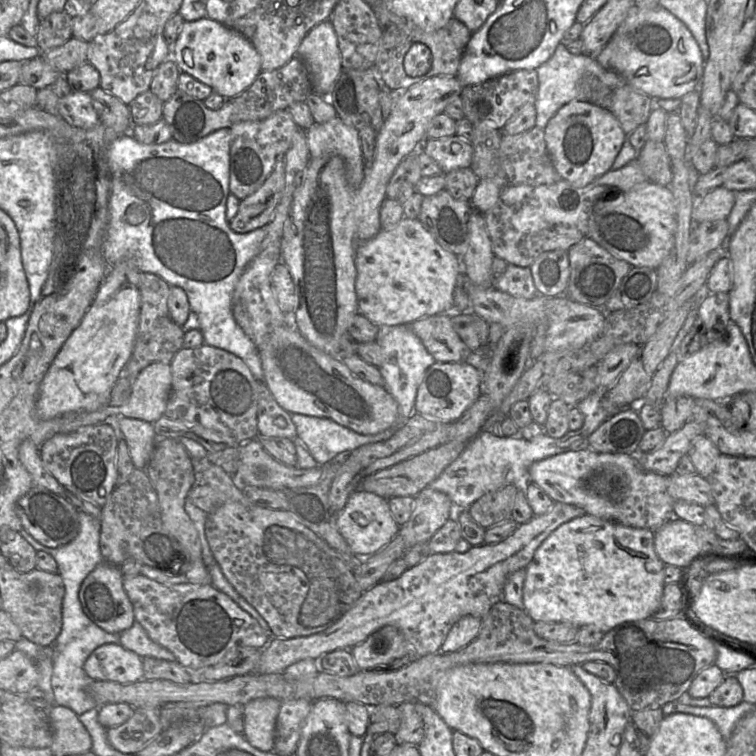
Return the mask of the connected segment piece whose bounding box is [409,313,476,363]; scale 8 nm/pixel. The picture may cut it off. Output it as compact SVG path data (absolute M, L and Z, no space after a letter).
M451 313L423 317L409 324L436 362L471 362L476 355L453 328Z

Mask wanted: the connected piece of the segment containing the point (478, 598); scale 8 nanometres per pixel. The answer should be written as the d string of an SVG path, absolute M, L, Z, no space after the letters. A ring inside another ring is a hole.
M554 502L545 514L535 516L527 523L519 525L514 533L495 544L472 546L465 553L431 553L420 563L407 568L398 578L391 581L379 581L364 591L358 601L331 627L305 637L272 638L262 649L261 658L255 672L251 674L284 673L286 668L304 659L319 660L326 653L338 649L351 649L364 641L370 634L385 625L397 627L406 641L408 661L430 653L440 652L441 644L451 627L463 616L473 615L483 618L490 608L502 600L503 591L509 576L526 566L532 560L541 543L560 525L585 514L583 508L562 502Z

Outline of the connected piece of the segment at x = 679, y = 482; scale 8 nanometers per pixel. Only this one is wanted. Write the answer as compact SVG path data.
M698 473L668 476L668 492L675 500L697 503L704 507L714 504L713 490L708 480Z

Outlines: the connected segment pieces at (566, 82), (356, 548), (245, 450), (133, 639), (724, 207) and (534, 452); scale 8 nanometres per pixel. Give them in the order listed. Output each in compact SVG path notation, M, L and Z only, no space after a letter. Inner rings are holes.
M563 42L559 43L552 57L536 69L538 76L538 92L535 102L535 126L545 129L549 120L565 104L573 100L582 100L579 90L579 81L585 74L596 76L609 89L616 89L626 81L615 71L603 68L594 56L576 55L570 53Z
M361 490L349 495L344 508L337 513L336 523L351 553L362 558L377 553L389 544L400 527L390 511L388 499Z
M255 438L241 443L240 464L233 480L237 487L256 486L271 490L308 487L323 477L324 467L310 469L285 465L273 458Z
M137 621L120 634L119 644L135 652L141 658L153 657L166 661L176 661L175 655L165 647L154 642Z
M723 186L710 190L696 202L692 212L693 223L726 219L735 203L735 193Z
M596 389L576 405L584 415L583 426L578 430L569 430L560 438L550 437L544 432L532 440L525 440L519 436L519 433L517 436L501 436L496 431L481 430L468 442L457 459L428 487L448 495L455 506L456 513L457 510L468 509L471 504L486 493L496 491L509 484L526 483L529 468L534 462L586 447L589 436L610 418L608 412L601 405L606 389Z

